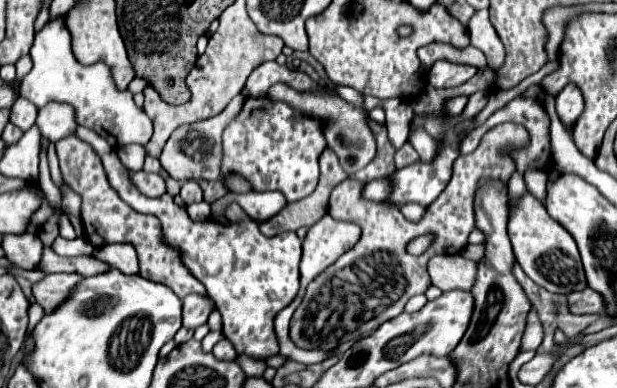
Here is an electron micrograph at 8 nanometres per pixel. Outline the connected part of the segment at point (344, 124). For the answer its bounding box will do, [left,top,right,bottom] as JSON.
[267,84,377,176]

